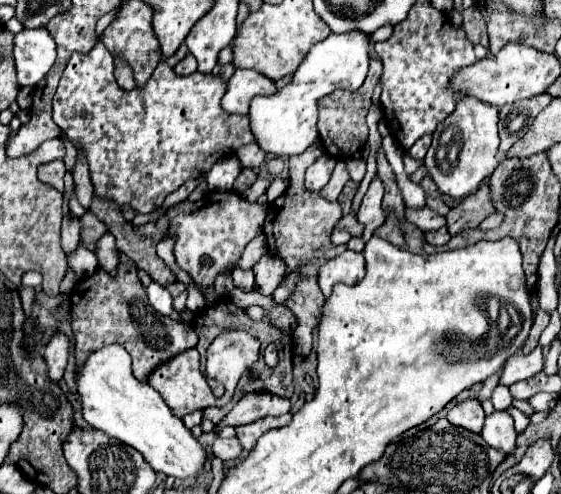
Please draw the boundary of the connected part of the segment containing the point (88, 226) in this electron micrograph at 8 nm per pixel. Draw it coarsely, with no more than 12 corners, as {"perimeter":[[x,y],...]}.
{"perimeter":[[95,214],[81,218],[81,244],[95,244],[107,226]]}

